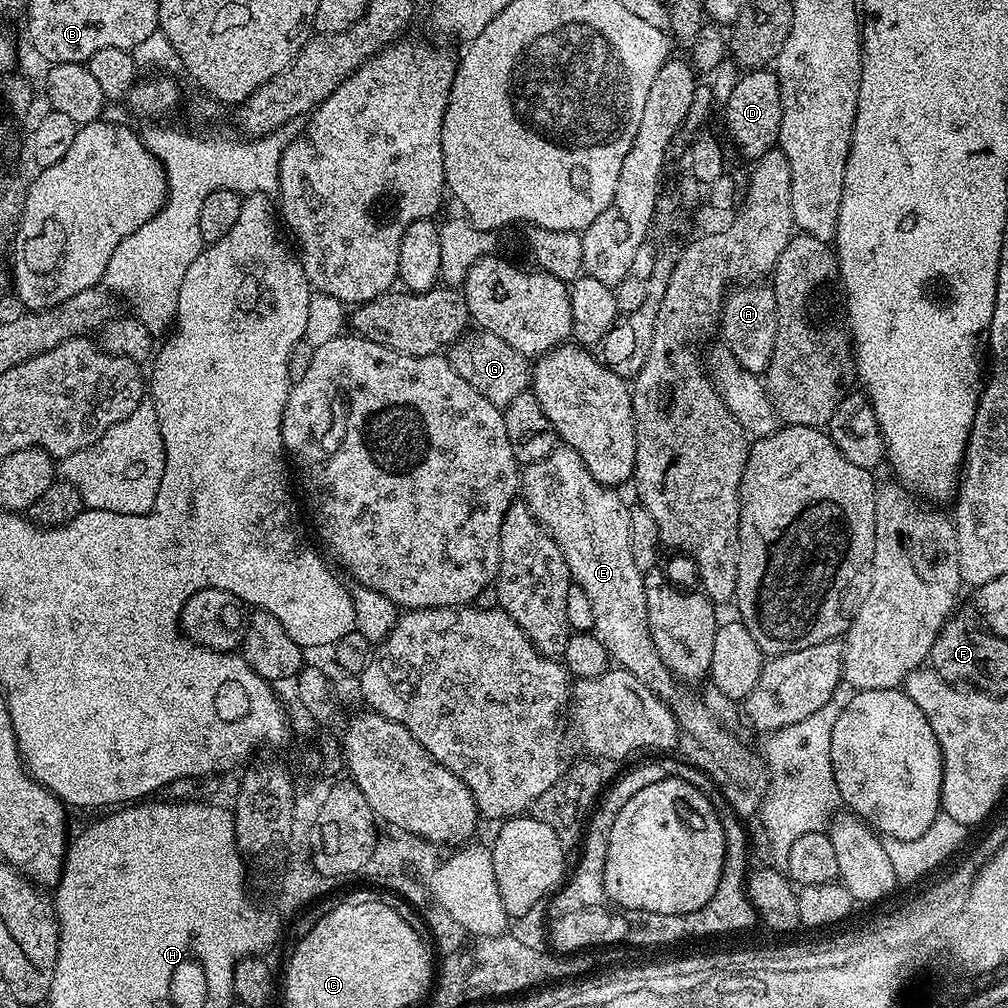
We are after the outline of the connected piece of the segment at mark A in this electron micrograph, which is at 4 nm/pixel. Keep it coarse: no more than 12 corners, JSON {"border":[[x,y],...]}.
{"border":[[733,287],[720,307],[723,347],[763,374],[774,354],[774,290]]}

